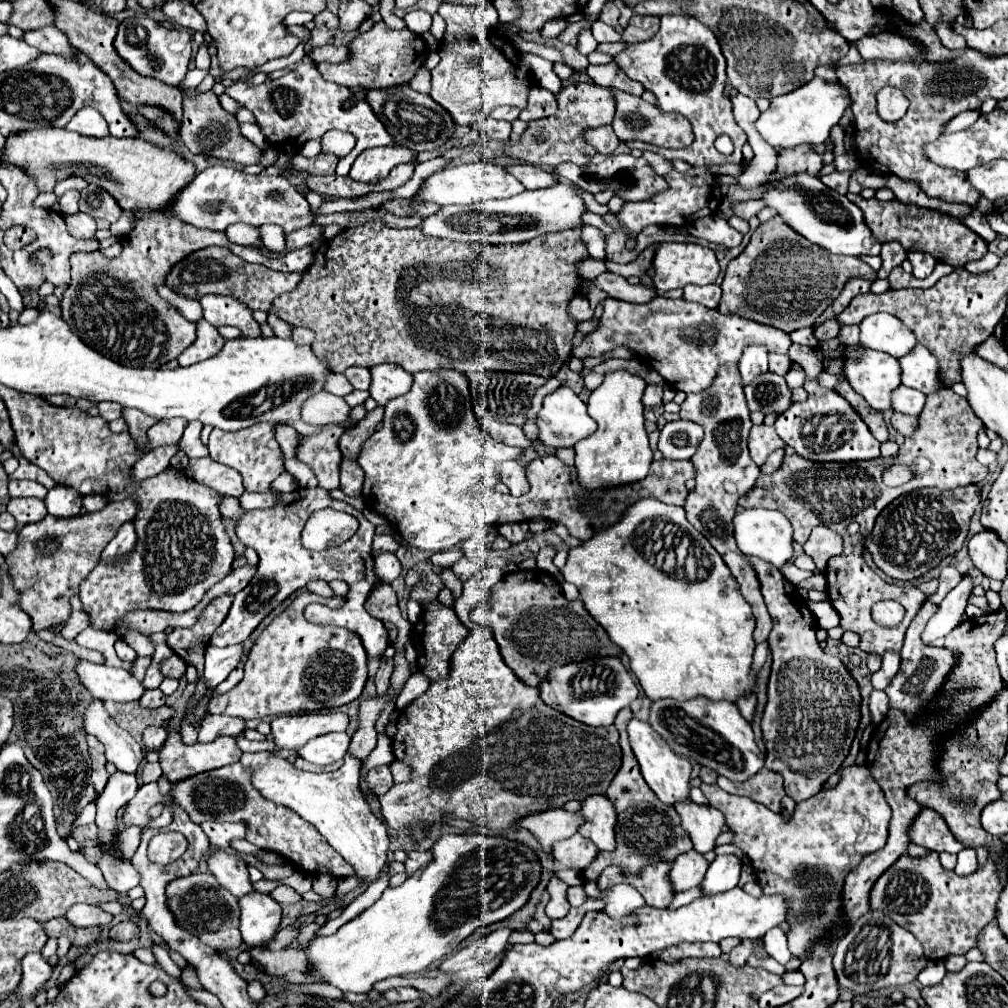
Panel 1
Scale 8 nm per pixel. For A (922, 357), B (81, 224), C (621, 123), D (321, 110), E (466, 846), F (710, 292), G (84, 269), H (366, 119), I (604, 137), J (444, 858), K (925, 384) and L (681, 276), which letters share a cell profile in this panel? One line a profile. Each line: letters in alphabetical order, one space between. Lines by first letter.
A K
B
C
D H
E J
F
G
I
L

